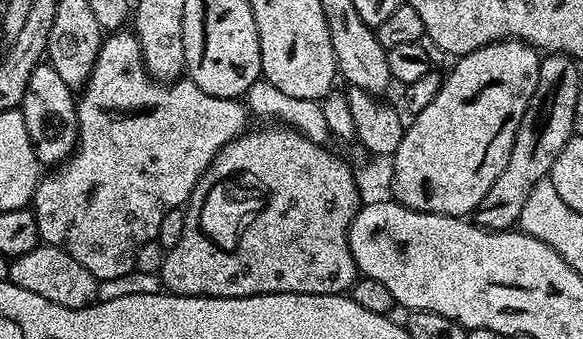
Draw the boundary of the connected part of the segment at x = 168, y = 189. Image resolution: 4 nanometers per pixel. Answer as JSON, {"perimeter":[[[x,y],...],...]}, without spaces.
{"perimeter":[[[127,29],[104,38],[93,73],[83,84],[81,94],[76,109],[78,143],[66,162],[52,170],[55,171],[52,175],[40,178],[35,190],[33,210],[39,238],[46,246],[69,253],[95,279],[125,277],[136,270],[135,254],[146,243],[158,240],[165,213],[180,210],[220,149],[248,130],[249,112],[246,102],[213,97],[205,89],[197,89],[192,79],[180,77],[171,82],[155,79],[143,63],[137,37]]]}

